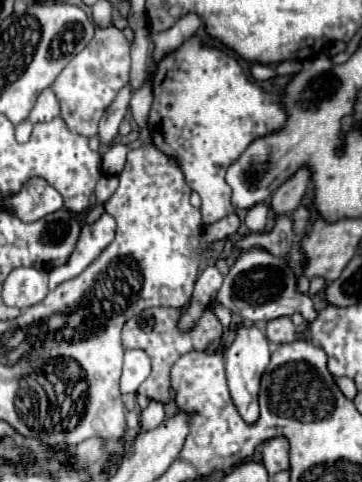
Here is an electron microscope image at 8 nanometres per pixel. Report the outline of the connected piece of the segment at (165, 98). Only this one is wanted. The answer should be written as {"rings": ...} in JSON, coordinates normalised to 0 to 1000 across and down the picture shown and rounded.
{"rings":[[[525,77],[497,102],[481,110],[464,110],[425,156],[425,218],[414,230],[414,259],[420,259],[420,293],[425,301],[481,326],[514,367],[514,380],[525,392],[536,392],[558,413],[558,454],[564,463],[591,463],[635,442],[646,442],[646,429],[635,421],[635,388],[619,376],[624,351],[646,330],[663,326],[674,305],[696,297],[696,288],[713,288],[718,280],[735,280],[740,272],[762,272],[785,263],[790,239],[773,226],[768,214],[746,210],[735,214],[735,193],[707,172],[685,168],[669,139],[646,118],[630,118],[608,102],[558,98],[541,77]]]}

